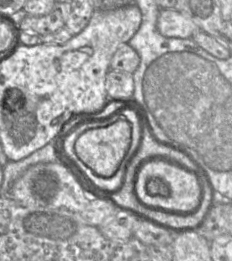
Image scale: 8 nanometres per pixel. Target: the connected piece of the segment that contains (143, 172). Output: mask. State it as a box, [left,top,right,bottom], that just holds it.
[135,158,202,213]

